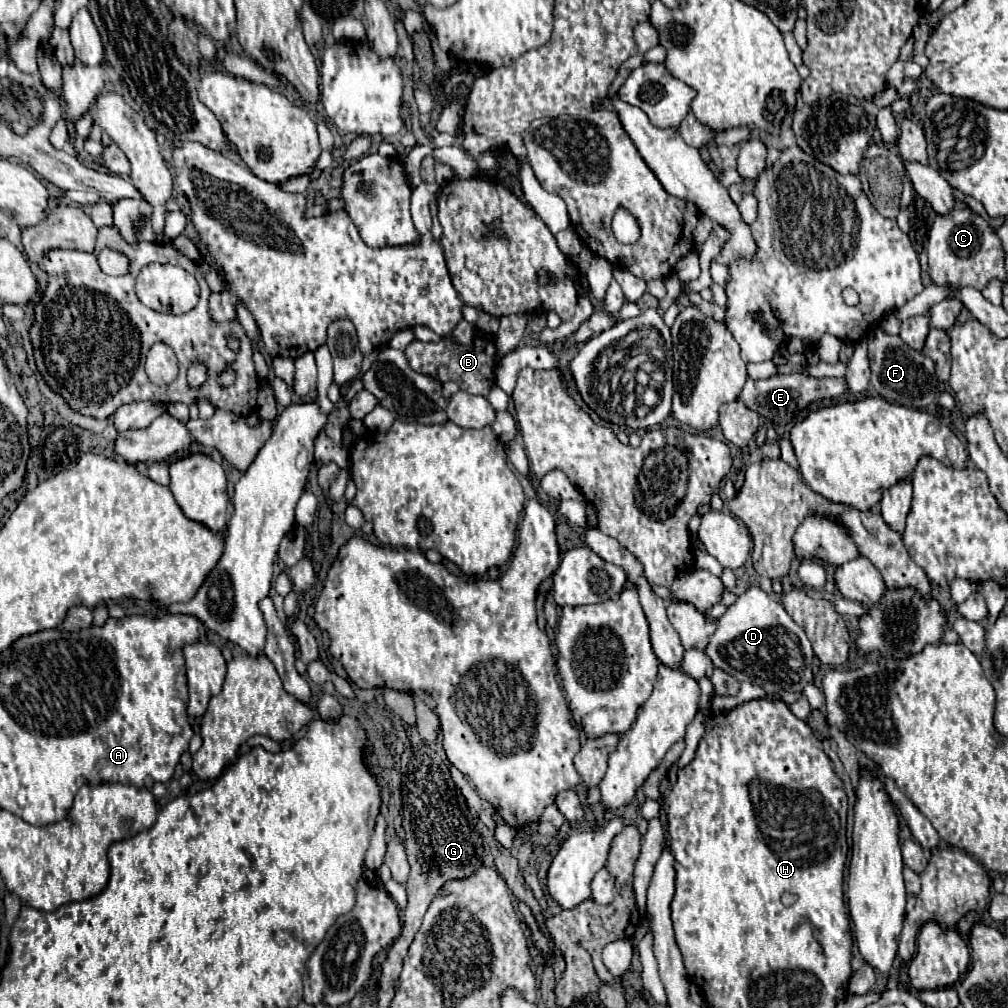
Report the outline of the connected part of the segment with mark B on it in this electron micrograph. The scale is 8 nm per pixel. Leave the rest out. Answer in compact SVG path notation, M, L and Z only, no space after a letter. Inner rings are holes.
M461 321L451 333L455 341L443 339L439 343L421 343L413 341L405 349L405 357L413 371L429 375L441 383L455 381L463 391L471 395L487 395L493 385L493 365L495 365L495 343L489 337L481 337L473 325Z

